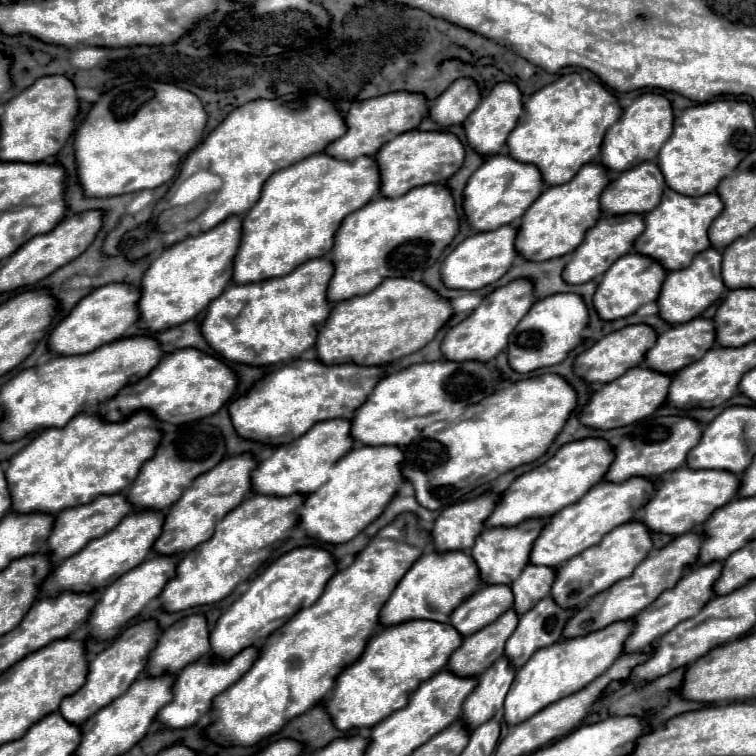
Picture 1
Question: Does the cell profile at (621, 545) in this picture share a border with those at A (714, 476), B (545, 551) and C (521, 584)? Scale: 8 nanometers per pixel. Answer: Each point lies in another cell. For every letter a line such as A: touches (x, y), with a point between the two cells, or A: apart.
A: touches (646, 526)
B: touches (595, 545)
C: touches (553, 581)

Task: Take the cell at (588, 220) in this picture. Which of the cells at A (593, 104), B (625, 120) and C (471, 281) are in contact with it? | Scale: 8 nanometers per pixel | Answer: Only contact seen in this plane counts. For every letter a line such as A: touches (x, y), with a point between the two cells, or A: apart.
A: touches (573, 175)
B: touches (604, 168)
C: touches (514, 240)

